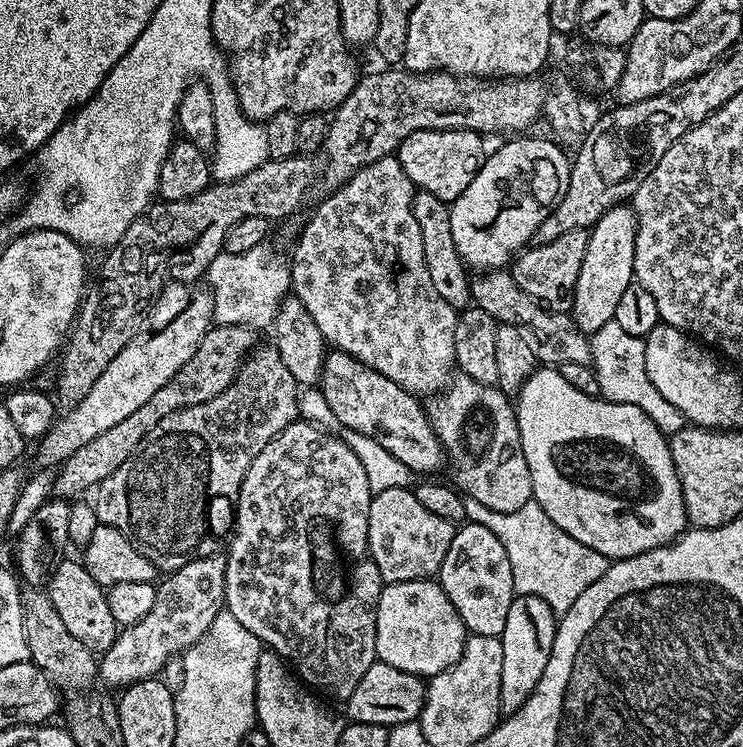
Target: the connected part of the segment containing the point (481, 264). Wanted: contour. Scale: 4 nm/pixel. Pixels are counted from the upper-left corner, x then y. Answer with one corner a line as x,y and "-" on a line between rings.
512,138
509,144
504,144
496,153
489,155
485,159
484,164
478,170
478,174
474,174
474,182
470,182
470,186
466,186
466,190
462,190
459,198
451,201
450,207
450,230
454,230
454,246
458,246
458,254
464,260
465,265
469,269
480,268
476,270
500,270
505,267
531,241
532,235
538,230
538,226
542,226
544,219
555,210
558,202
562,202
562,194
566,194
568,183
570,182
570,156
568,156
563,147
555,139
547,138
548,140
520,140
524,138

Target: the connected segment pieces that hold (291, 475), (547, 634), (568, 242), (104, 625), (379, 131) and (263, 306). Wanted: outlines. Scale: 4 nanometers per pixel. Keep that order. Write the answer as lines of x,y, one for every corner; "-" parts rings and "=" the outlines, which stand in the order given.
297,422
286,426
286,430
282,430
274,439
270,441
267,446
258,454
258,458
254,458
254,462
250,466
250,470
246,470
244,475
244,481
240,487
240,497
234,502
234,529
236,533
231,533
230,543
226,548
226,555
228,561
226,562
226,594
224,595
224,603
228,611
239,622
242,622
243,626
246,626
247,630
250,630
251,634
254,634
260,640
261,645
267,646
271,651
277,652
278,655
285,661
291,662
294,665
294,672
297,677
309,689
315,690
317,693
323,694
325,697
333,696
334,699
340,700
340,702
347,702
350,698
350,694
354,694
354,686
358,686
358,682
362,682
362,674
366,674
366,670
370,670
370,666
376,663
376,607
378,606
378,598
380,597
380,589
382,587
382,581
378,574
378,566
374,566
374,558
370,554
368,549
368,519
370,518
370,502
372,501
373,493
370,488
370,483
366,480
366,471
363,470
361,462
358,460
358,456
354,454
354,450
346,444
346,442
339,439
337,436
333,436
329,432
325,432
323,428
317,427
313,423
=
517,596
506,614
506,630
502,630
502,694
500,707
505,713
516,712
534,694
542,678
542,670
550,662
558,616
546,601
537,596
=
587,228
570,230
554,238
554,242
525,247
515,257
510,268
514,282
518,282
518,286
522,286
522,290
530,294
530,298
543,304
549,312
571,313
574,286
578,286
578,273
582,271
582,258
586,258
588,233
=
61,559
47,581
46,591
50,602
54,602
54,610
58,610
59,616
62,617
66,630
70,630
70,634
74,634
74,638
78,638
82,646
102,654
115,642
118,625
110,612
107,591
101,584
94,582
94,578
90,578
79,559
=
396,66
389,67
384,71
388,72
372,72
369,76
361,75
357,79
354,90
345,98
339,108
335,109
334,115
331,117
328,126
328,137
324,140
322,156
328,159
328,165
324,168
324,176
332,183
332,186
343,184
357,170
365,168
370,162
378,162
378,158
393,155
396,149
400,147
400,143
410,134
414,134
418,130
468,130
469,132
478,132
481,134
487,134
487,132
512,132
508,134
520,134
523,133
520,132
523,128
530,127
536,119
539,121
544,111
545,85
543,83
539,84
539,79
530,76
518,76
515,78
461,78
453,76
450,72
409,72
407,70
401,70
=
265,242
246,250
246,254
220,252
210,262
206,273
207,287
212,293
214,310
212,318
216,324
246,324
250,328
263,330
271,325
292,286
292,269
287,255
275,252
271,243

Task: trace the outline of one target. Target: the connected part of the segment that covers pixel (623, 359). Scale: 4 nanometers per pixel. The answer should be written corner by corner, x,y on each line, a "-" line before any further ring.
614,319
606,322
602,330
591,333
592,369
596,371
600,396
615,404
638,406
642,414
646,414
660,427
665,434
680,432
686,427
686,421
678,406
666,402
662,394
658,394
658,386
650,382
650,374
646,370
646,350
644,340
634,334
626,334
622,326

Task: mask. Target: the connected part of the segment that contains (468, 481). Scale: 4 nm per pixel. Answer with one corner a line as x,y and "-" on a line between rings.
456,374
443,392
427,401
426,411
434,434
444,448
447,467
452,467
451,483
467,499
482,502
482,506
490,506
490,510
495,512
509,512
518,510
518,506
526,506
526,502
532,499
530,466
526,466
526,454
518,434
516,410
509,397
491,384
474,382
474,378

